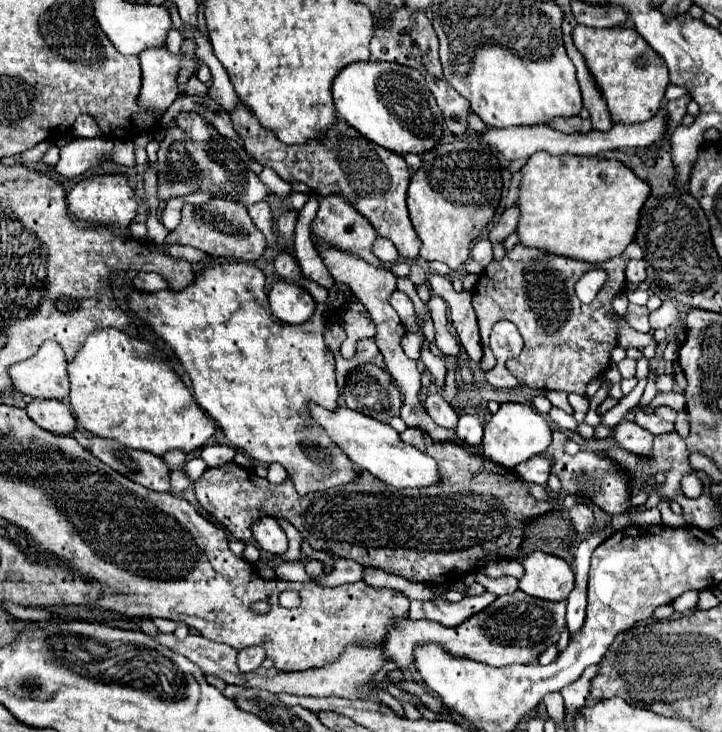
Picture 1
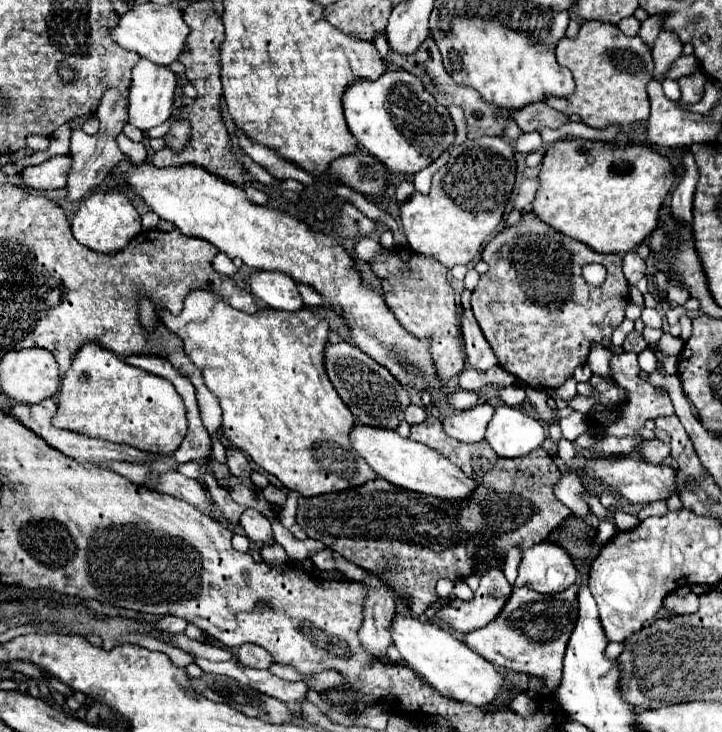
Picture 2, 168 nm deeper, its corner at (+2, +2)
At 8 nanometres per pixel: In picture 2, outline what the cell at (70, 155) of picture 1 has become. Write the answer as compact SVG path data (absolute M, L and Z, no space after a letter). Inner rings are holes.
M55 155L41 165L25 167L23 181L25 181L25 187L37 189L37 191L59 189L59 187L65 187L69 171L71 171L71 157Z

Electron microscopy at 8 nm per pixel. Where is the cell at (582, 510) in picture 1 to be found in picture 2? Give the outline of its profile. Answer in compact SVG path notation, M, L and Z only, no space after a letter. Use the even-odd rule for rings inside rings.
M565 473L561 477L561 481L555 485L555 495L559 497L559 501L563 505L567 505L575 517L581 517L581 519L589 513L587 503L581 499L583 491L585 489L575 473Z

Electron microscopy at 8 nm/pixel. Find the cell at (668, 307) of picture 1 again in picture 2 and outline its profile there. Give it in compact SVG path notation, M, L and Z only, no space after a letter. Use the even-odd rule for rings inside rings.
M645 307L641 319L643 319L643 323L645 323L647 327L663 327L663 315L661 315L659 309L649 309L649 307Z

